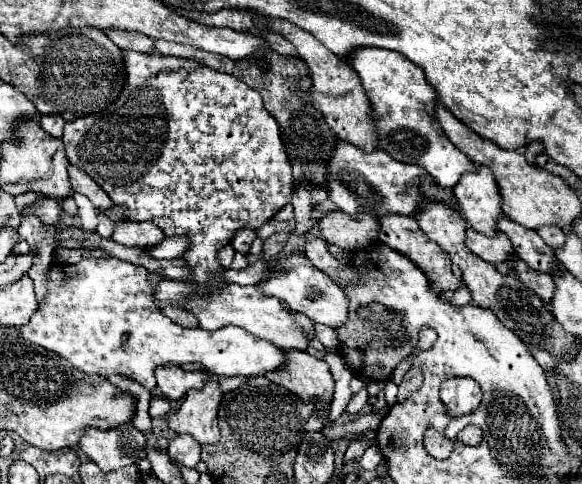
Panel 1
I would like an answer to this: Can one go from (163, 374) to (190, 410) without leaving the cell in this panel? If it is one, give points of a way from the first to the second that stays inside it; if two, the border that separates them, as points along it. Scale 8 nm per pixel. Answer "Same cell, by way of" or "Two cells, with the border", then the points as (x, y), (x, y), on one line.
Two cells, with the border (183, 398), (190, 390), (201, 390), (201, 387), (204, 387), (206, 385), (206, 382), (213, 377)

